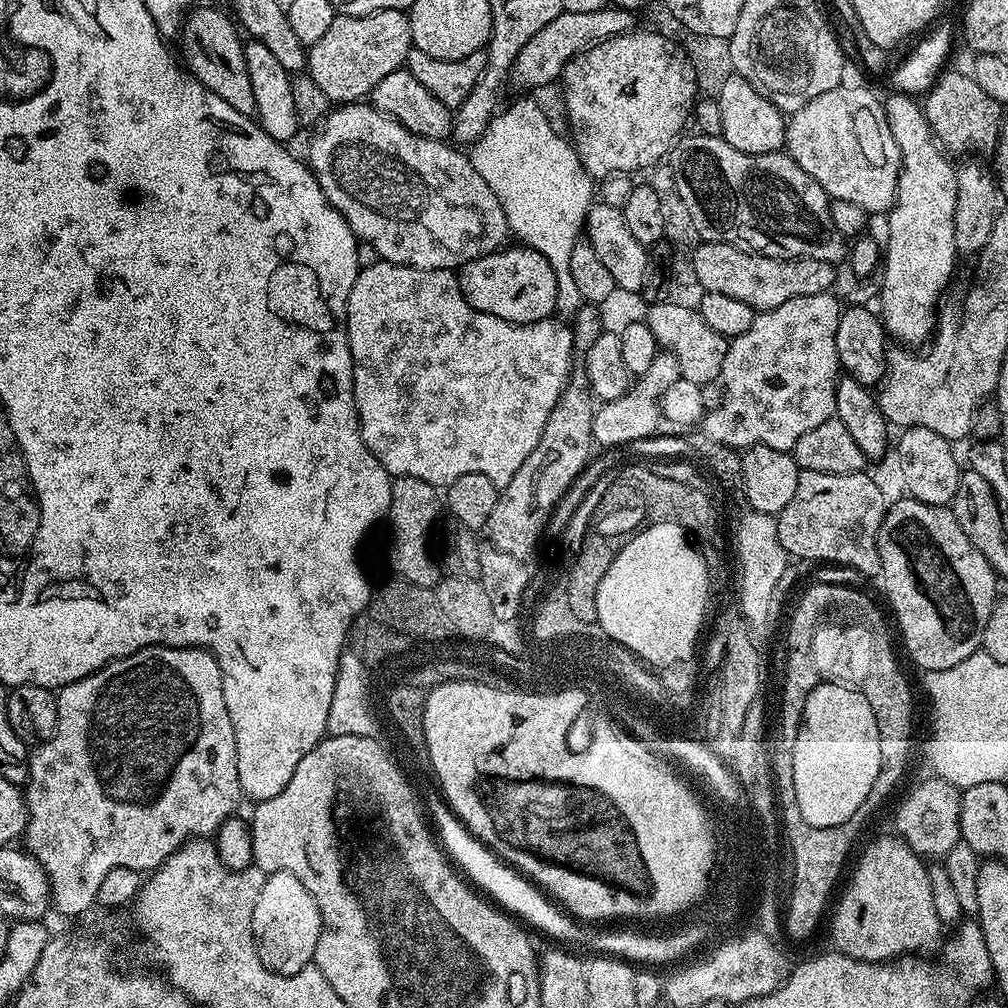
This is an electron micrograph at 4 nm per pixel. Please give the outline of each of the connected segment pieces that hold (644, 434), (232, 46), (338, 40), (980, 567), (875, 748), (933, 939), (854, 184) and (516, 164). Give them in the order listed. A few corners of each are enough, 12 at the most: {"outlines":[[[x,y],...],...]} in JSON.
{"outlines":[[[657,351],[622,398],[592,413],[592,439],[611,450],[655,437],[660,399],[681,379]],[[203,5],[185,17],[187,67],[253,117],[235,21]],[[407,11],[337,14],[306,75],[337,105],[405,67]],[[903,499],[876,539],[925,673],[980,648],[998,577],[951,507]],[[808,693],[793,746],[810,826],[863,808],[882,744],[862,694]],[[896,834],[860,856],[835,951],[928,954],[942,925],[928,864]],[[841,86],[784,148],[832,200],[886,214],[900,151],[881,97]],[[527,98],[471,147],[509,233],[556,279],[555,315],[586,302],[570,261],[594,178]]]}

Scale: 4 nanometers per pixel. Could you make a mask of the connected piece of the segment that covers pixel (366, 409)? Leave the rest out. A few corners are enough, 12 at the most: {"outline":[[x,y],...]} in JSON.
{"outline":[[385,260],[346,306],[389,476],[502,489],[570,382],[563,319]]}

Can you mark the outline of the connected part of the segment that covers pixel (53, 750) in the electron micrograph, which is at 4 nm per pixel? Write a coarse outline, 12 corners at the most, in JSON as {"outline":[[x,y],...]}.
{"outline":[[152,644],[59,689],[22,844],[55,911],[242,800],[220,667]]}

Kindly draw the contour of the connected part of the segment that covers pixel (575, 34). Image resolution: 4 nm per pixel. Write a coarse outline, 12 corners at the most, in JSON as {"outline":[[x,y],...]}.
{"outline":[[560,12],[522,50],[511,83],[561,79],[579,52],[633,31],[633,13]]}

